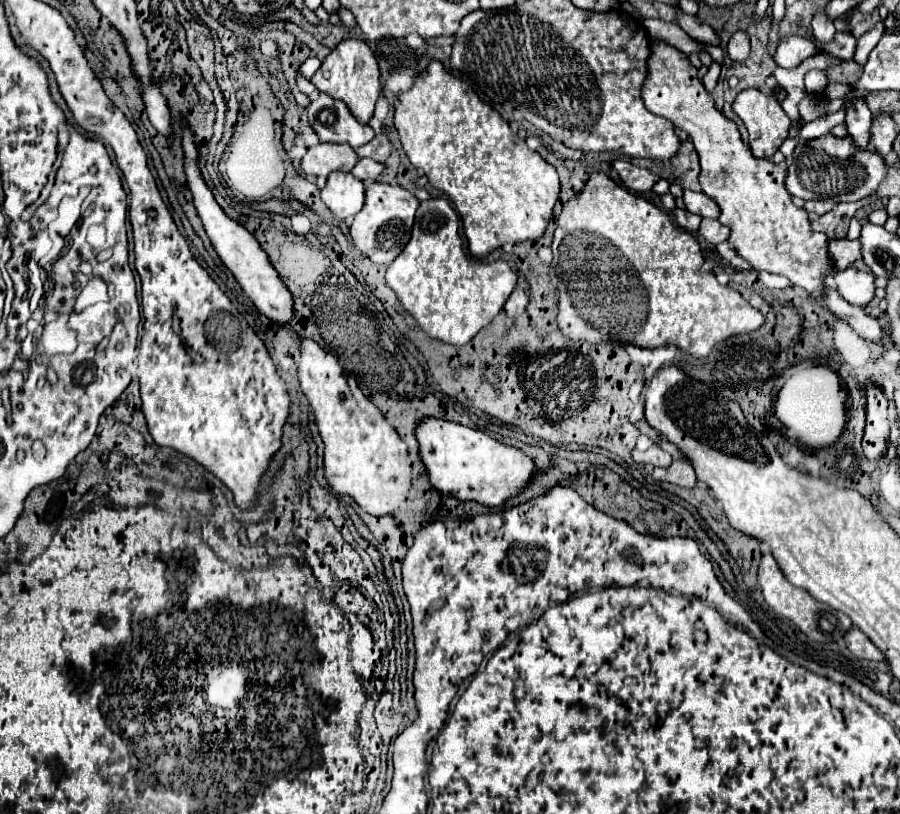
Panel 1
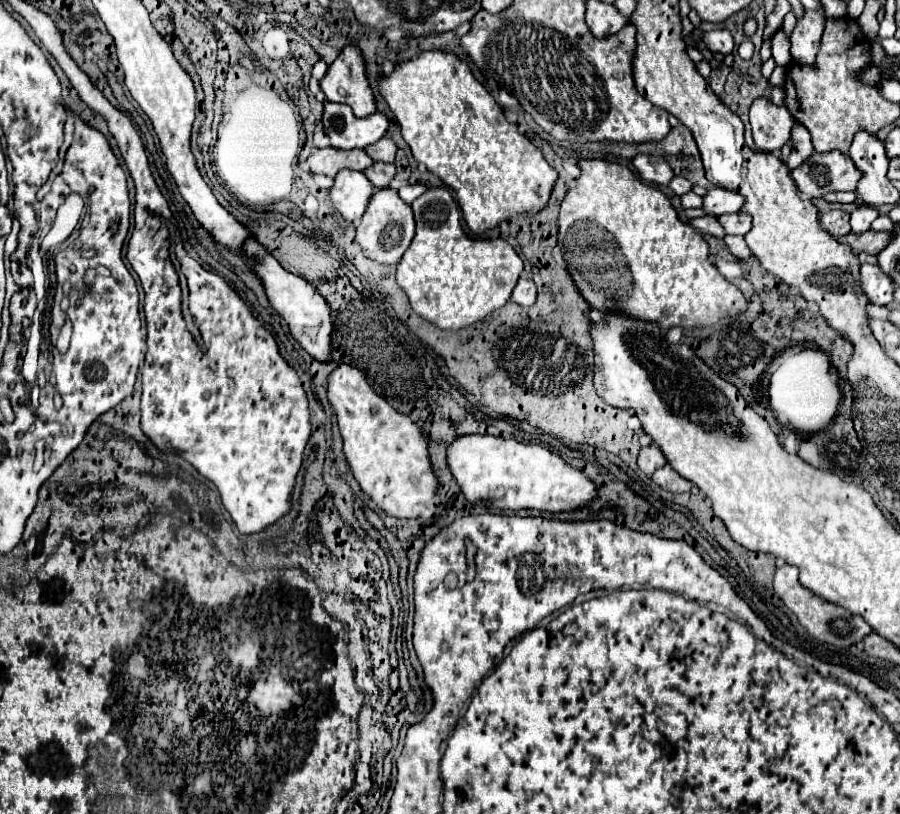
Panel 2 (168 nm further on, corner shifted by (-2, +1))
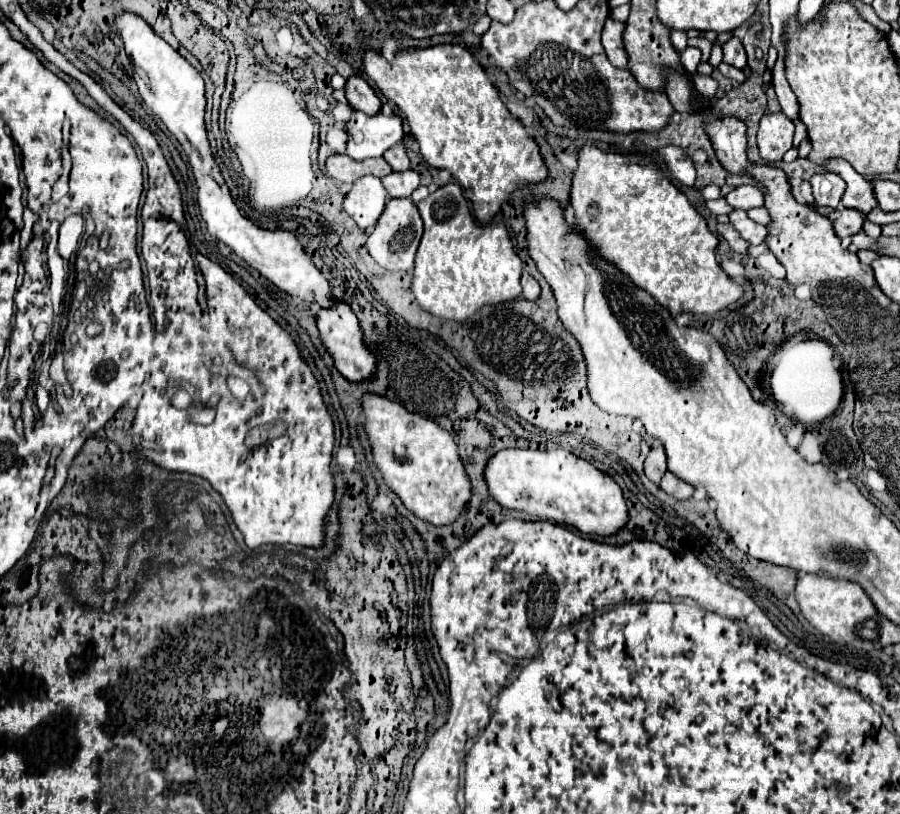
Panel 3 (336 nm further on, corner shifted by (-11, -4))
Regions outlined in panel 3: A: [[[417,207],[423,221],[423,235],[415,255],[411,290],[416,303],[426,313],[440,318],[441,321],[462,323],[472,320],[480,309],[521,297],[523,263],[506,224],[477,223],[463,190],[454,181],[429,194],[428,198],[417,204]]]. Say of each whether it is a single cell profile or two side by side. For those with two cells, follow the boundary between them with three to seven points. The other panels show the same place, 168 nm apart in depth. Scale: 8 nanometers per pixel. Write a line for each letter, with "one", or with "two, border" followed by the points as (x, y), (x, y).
A: one

